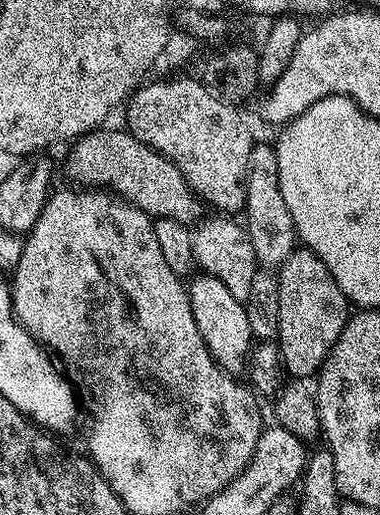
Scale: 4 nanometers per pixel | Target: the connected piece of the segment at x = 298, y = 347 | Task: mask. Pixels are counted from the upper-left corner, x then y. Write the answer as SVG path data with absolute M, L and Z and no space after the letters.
M304 246L294 250L277 268L276 274L280 293L280 325L276 342L282 353L285 374L296 379L317 376L346 324L346 295L340 285L336 285L328 265Z

